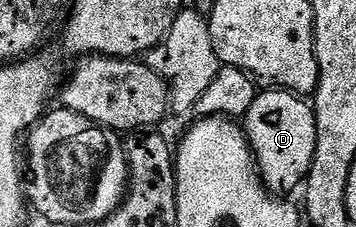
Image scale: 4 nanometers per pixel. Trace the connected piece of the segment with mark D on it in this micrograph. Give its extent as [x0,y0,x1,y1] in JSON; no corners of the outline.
[242,88,316,195]

